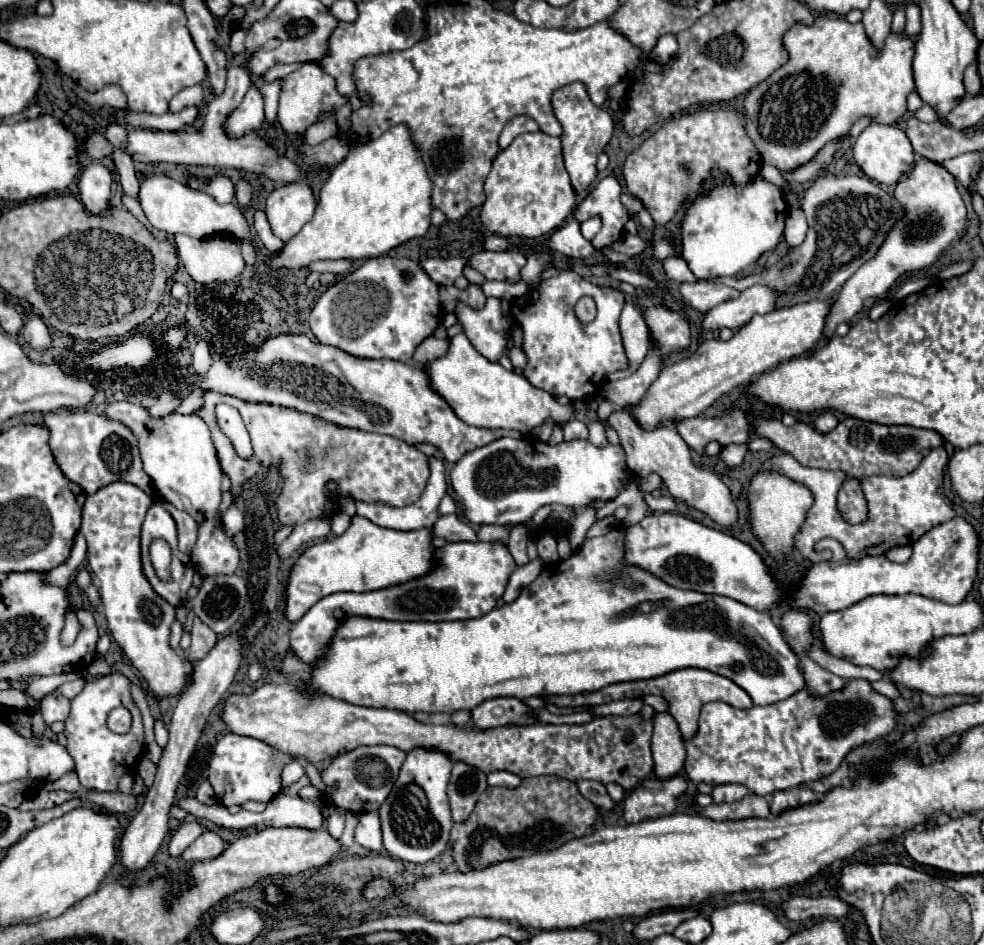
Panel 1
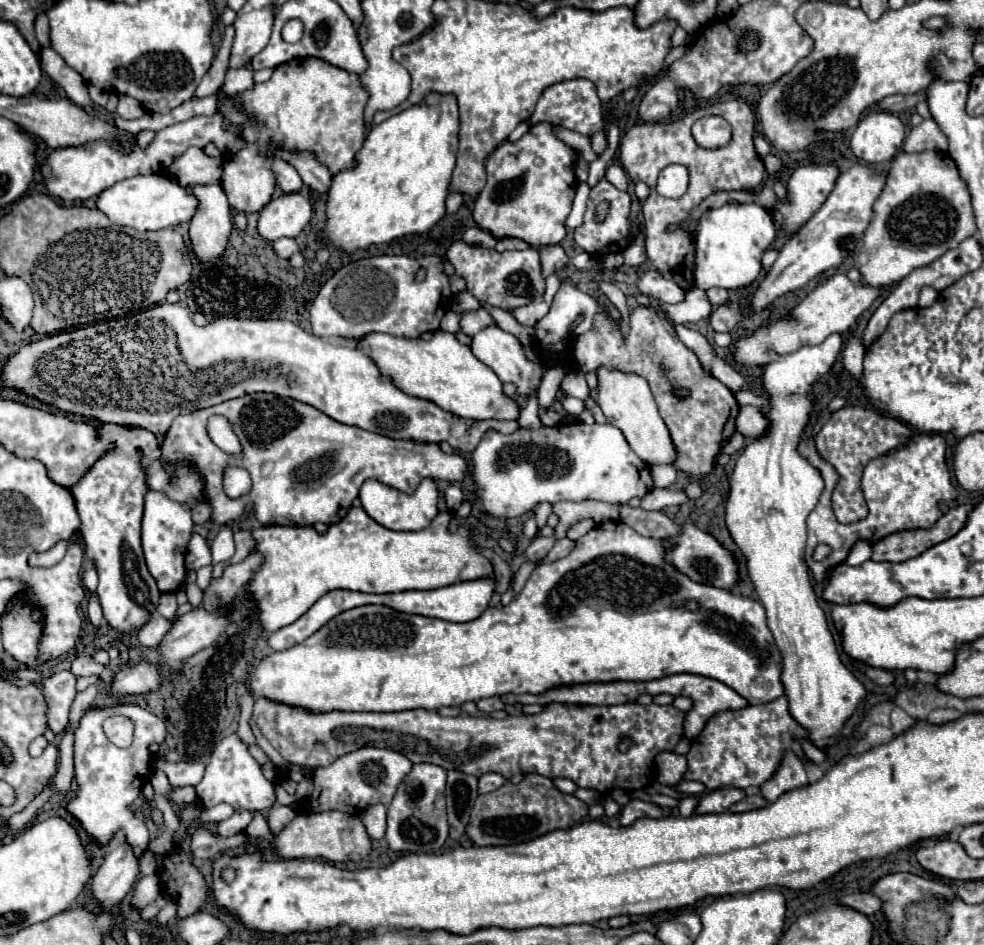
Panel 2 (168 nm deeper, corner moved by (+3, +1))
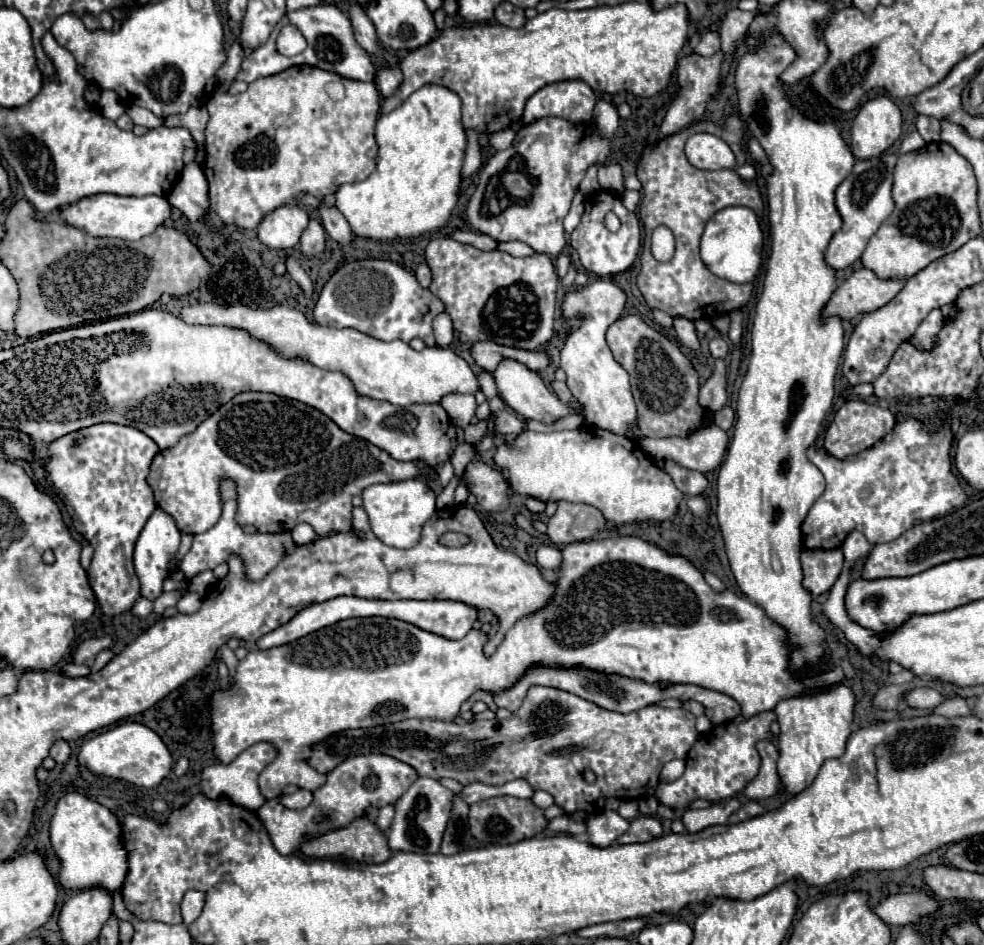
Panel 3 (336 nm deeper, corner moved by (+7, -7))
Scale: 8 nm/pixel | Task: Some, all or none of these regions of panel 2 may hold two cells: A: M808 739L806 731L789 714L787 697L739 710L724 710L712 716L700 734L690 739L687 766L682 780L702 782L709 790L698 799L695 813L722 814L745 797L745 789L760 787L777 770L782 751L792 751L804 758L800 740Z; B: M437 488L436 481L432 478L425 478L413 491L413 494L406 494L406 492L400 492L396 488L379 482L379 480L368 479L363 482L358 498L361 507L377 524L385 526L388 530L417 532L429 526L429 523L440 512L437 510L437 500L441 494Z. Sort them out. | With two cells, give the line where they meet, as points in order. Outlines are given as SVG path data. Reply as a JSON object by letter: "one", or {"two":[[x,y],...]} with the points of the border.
{"A":{"two":[[709,791],[726,786],[739,787],[743,791]]},"B":"one"}

